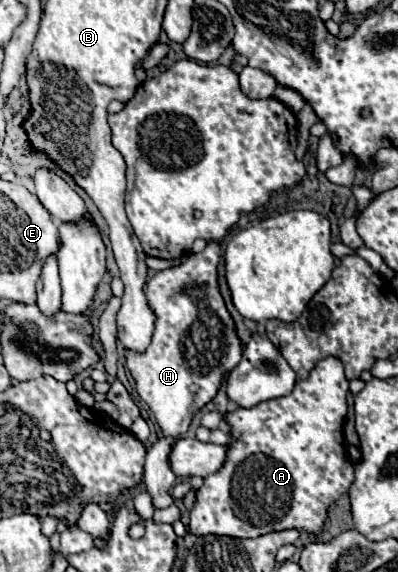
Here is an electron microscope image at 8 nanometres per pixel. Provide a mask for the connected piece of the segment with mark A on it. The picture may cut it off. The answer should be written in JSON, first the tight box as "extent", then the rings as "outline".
{"extent":[190,359,354,539],"outline":[[[322,359],[318,363],[318,367],[314,367],[314,371],[308,375],[306,381],[298,381],[294,391],[286,397],[278,397],[278,399],[270,399],[270,401],[264,401],[252,409],[236,409],[236,411],[230,411],[226,413],[226,423],[230,425],[230,431],[234,435],[234,443],[230,445],[228,449],[228,457],[226,457],[226,463],[220,471],[204,477],[204,485],[196,491],[196,501],[194,501],[194,507],[190,509],[190,533],[194,535],[228,535],[228,537],[236,537],[236,539],[246,539],[246,537],[260,537],[260,535],[266,535],[266,533],[272,533],[272,531],[282,531],[282,529],[302,529],[302,531],[308,531],[308,533],[318,533],[322,529],[322,523],[326,519],[326,509],[338,501],[348,489],[350,485],[354,483],[354,465],[348,457],[348,451],[346,451],[346,439],[344,439],[344,417],[346,417],[346,393],[348,393],[348,379],[344,375],[344,365],[340,363],[340,359]]]}

